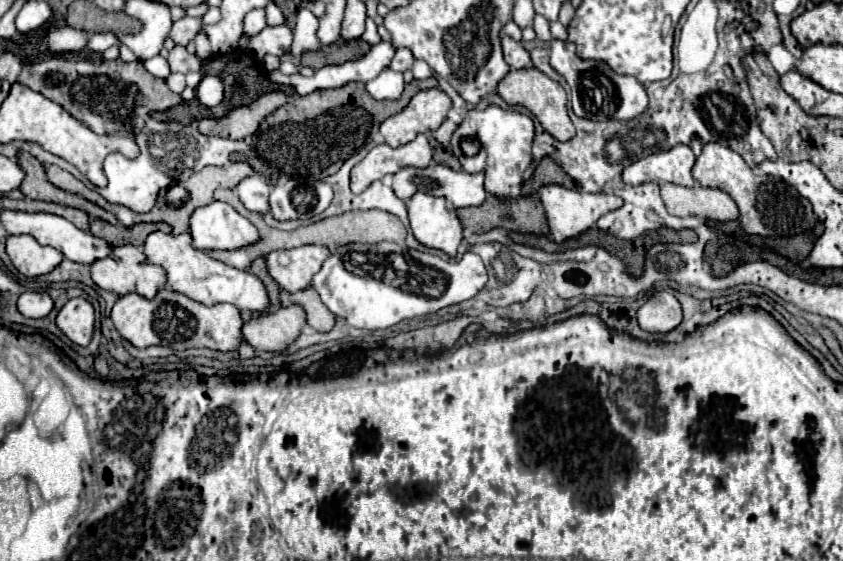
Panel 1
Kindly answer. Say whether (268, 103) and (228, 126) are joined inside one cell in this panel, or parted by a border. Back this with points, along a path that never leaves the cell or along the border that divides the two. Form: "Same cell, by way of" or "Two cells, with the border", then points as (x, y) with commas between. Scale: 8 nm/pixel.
Same cell, by way of (248, 119)

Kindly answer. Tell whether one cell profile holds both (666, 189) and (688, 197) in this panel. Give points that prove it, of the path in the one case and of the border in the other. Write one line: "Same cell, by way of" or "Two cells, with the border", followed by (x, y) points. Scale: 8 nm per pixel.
Same cell, by way of (677, 198)

